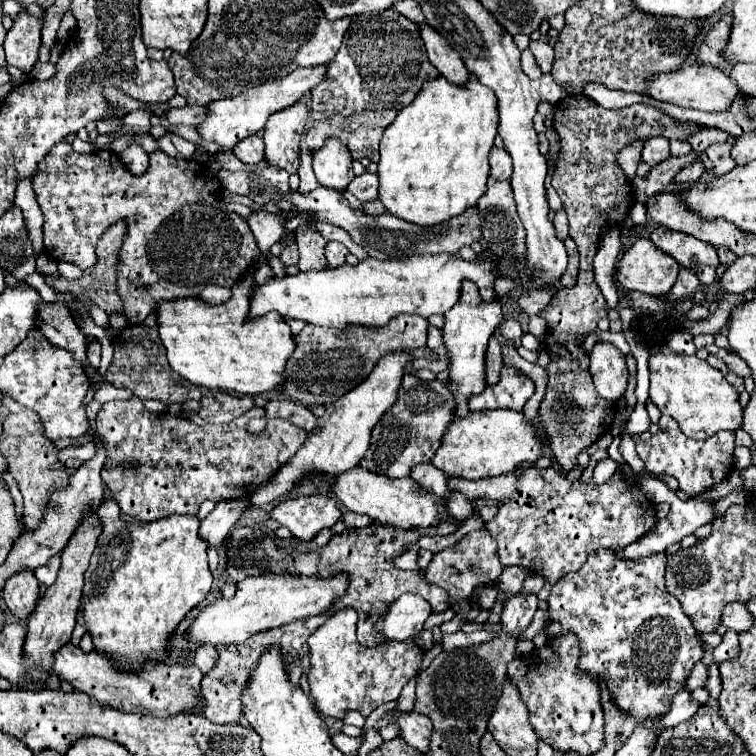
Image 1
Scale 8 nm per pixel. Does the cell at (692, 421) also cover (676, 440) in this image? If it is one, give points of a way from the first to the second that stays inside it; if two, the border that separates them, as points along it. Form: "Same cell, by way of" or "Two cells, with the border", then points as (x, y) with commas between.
Two cells, with the border (662, 415), (669, 415), (671, 418), (674, 418), (681, 432), (695, 440), (706, 440), (722, 431), (735, 433)

